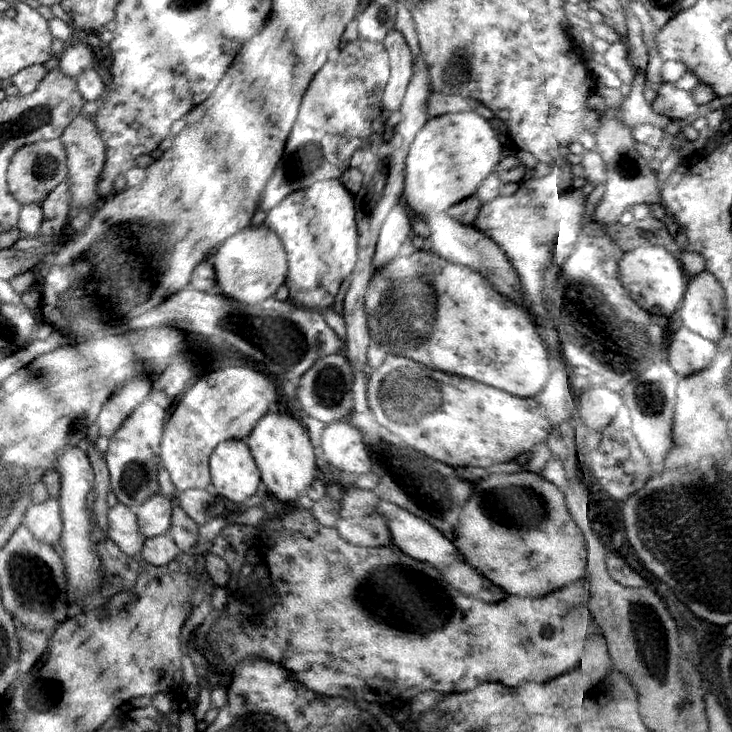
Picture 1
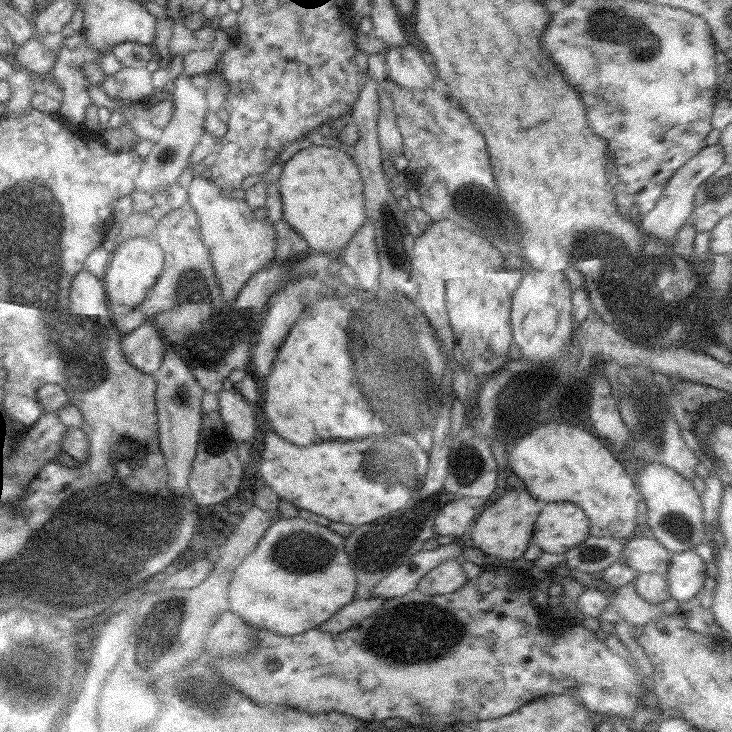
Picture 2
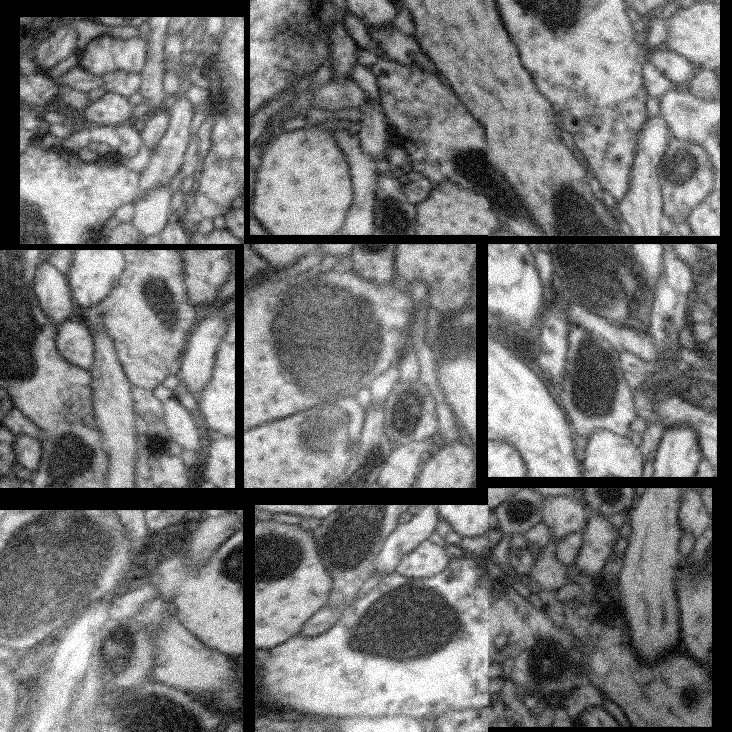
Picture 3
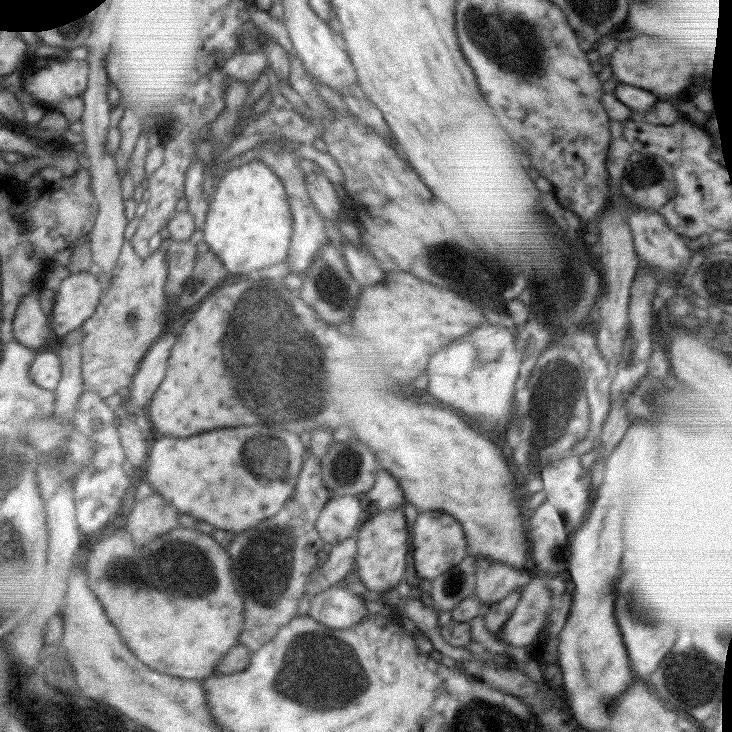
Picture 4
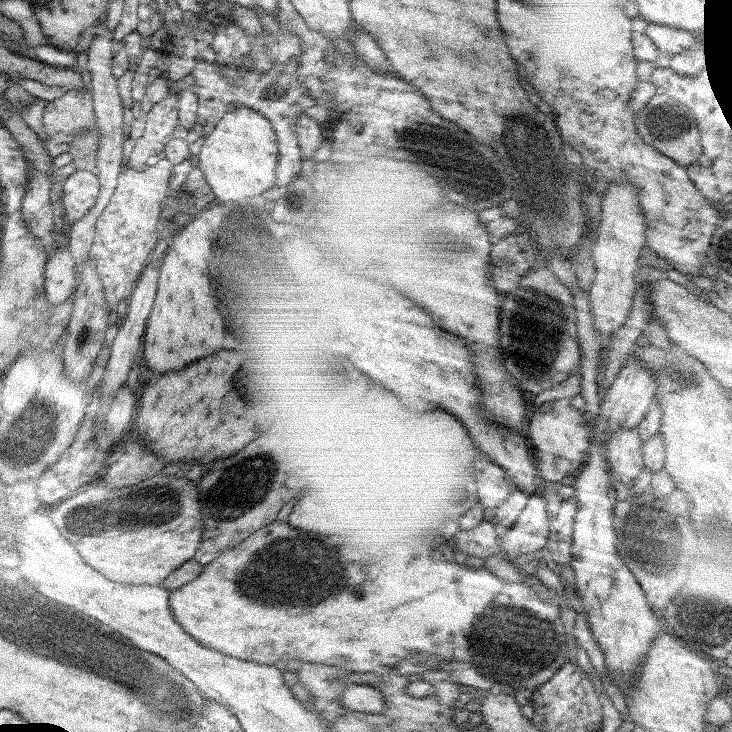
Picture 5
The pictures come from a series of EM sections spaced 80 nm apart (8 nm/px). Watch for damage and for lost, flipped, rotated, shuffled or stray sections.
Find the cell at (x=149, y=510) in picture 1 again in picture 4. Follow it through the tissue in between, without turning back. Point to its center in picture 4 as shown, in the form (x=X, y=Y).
(x=494, y=582)

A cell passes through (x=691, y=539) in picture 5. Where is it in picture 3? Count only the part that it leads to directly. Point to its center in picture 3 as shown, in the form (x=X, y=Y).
(x=705, y=608)

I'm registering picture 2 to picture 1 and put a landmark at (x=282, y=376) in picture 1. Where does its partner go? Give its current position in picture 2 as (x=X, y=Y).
(x=513, y=447)

